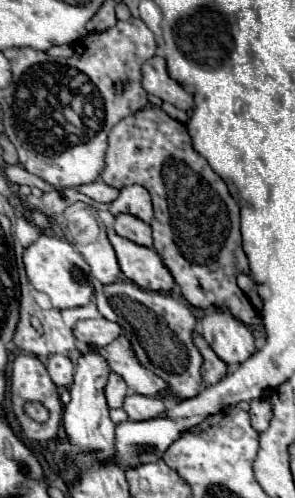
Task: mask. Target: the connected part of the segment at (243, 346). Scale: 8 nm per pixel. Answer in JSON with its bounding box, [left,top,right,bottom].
[200,309,256,365]

